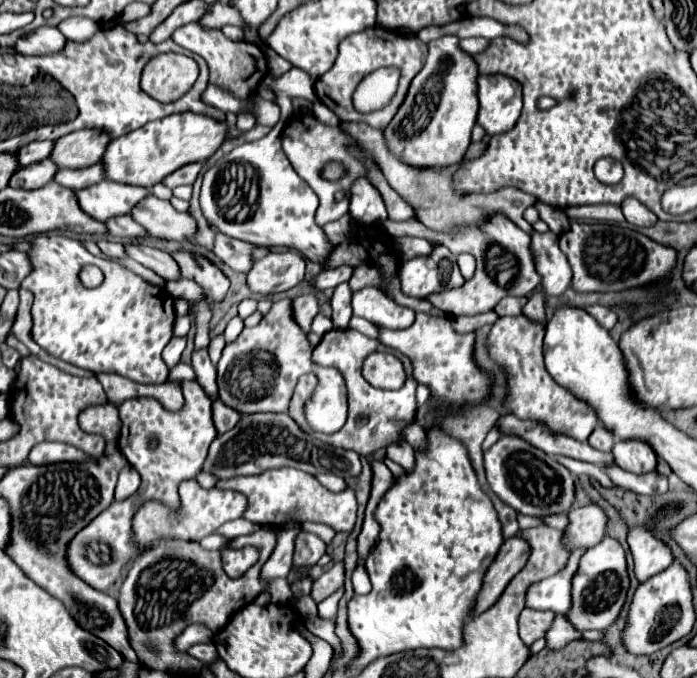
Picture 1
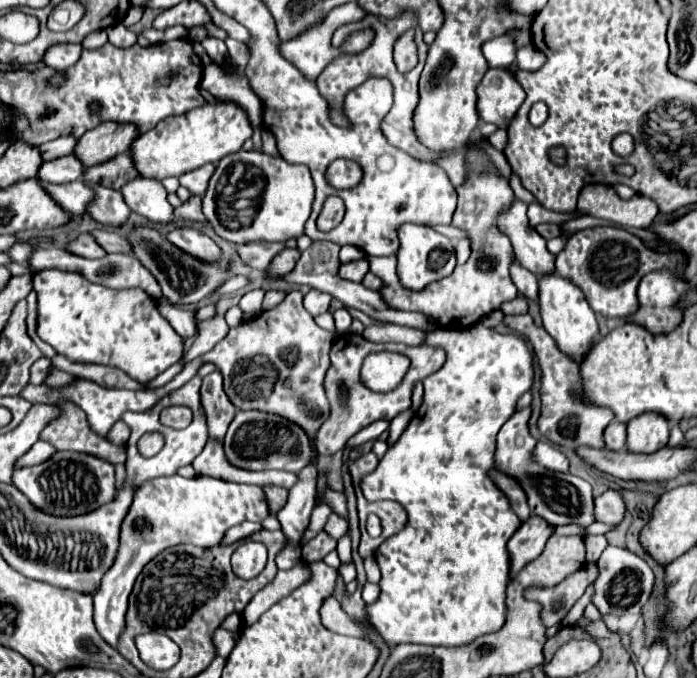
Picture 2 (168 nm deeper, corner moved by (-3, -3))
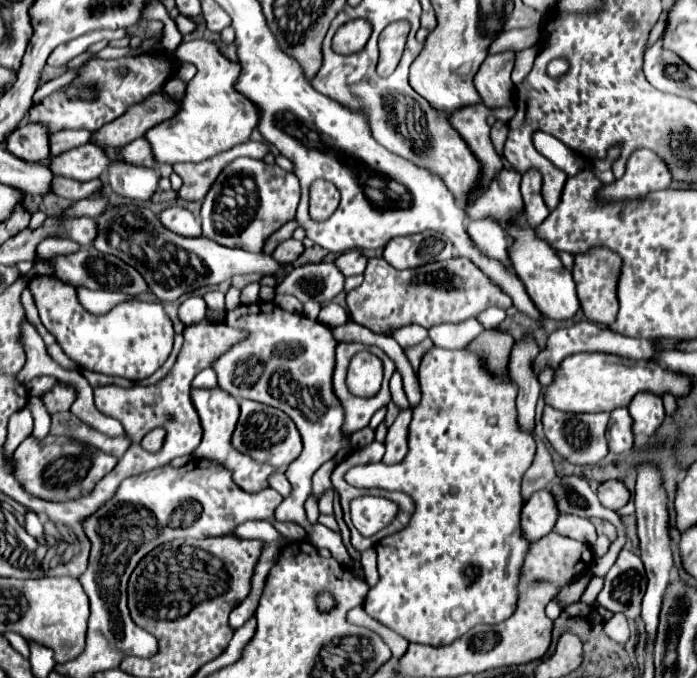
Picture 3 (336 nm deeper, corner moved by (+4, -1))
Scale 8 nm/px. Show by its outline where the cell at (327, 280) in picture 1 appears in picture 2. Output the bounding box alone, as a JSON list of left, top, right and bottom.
[339,259,369,281]

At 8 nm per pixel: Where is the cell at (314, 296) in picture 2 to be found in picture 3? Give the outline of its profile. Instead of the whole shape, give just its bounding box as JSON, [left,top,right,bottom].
[276,261,344,303]

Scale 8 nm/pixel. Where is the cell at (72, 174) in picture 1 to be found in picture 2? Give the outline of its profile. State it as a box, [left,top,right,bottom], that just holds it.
[83,151,139,189]

